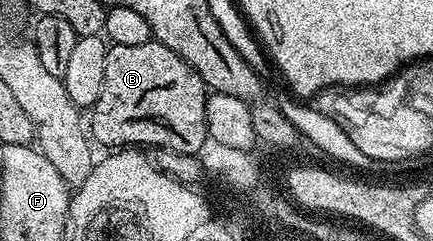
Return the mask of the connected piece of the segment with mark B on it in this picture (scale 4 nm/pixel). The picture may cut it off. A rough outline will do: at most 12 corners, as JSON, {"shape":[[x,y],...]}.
{"shape":[[156,41],[111,45],[88,134],[197,155],[202,77]]}

